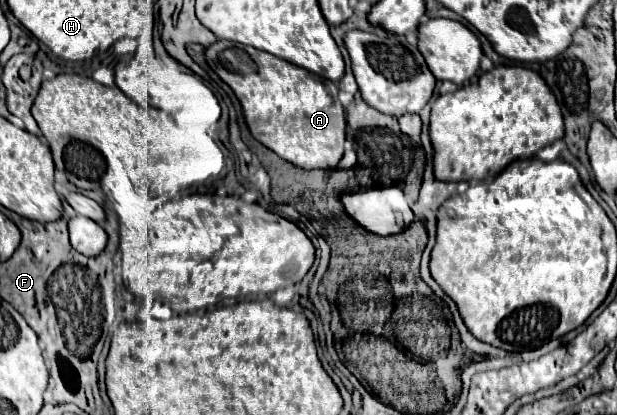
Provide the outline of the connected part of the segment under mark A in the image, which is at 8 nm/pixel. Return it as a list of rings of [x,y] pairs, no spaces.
[[[217,40],[205,50],[209,68],[235,92],[241,102],[245,122],[263,146],[273,150],[279,158],[305,168],[327,170],[337,168],[343,158],[345,144],[345,110],[337,98],[337,84],[289,64],[269,52],[253,46]]]

